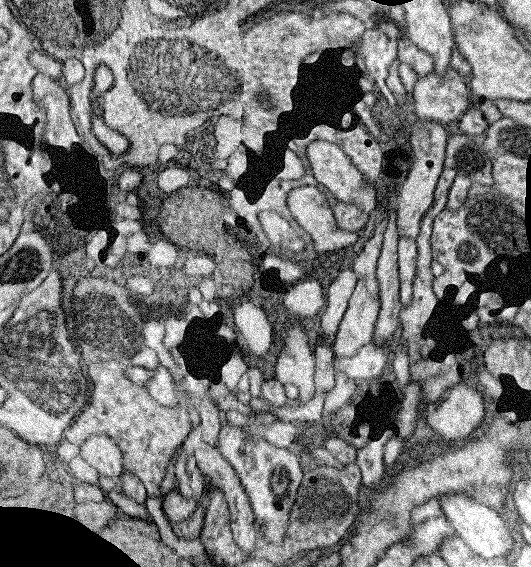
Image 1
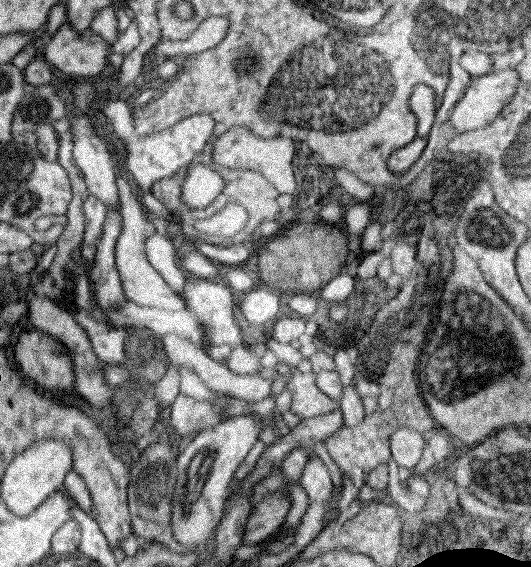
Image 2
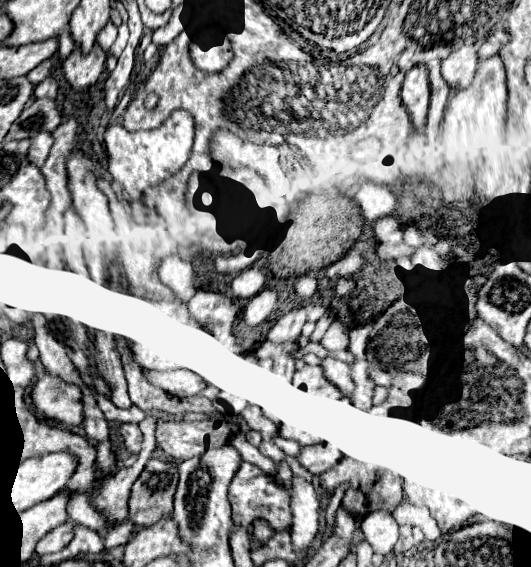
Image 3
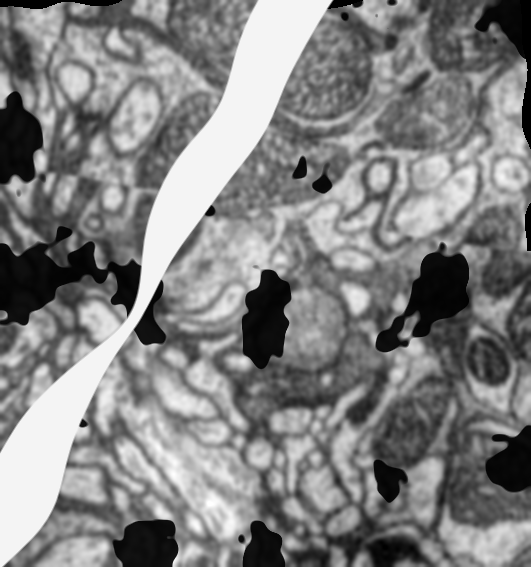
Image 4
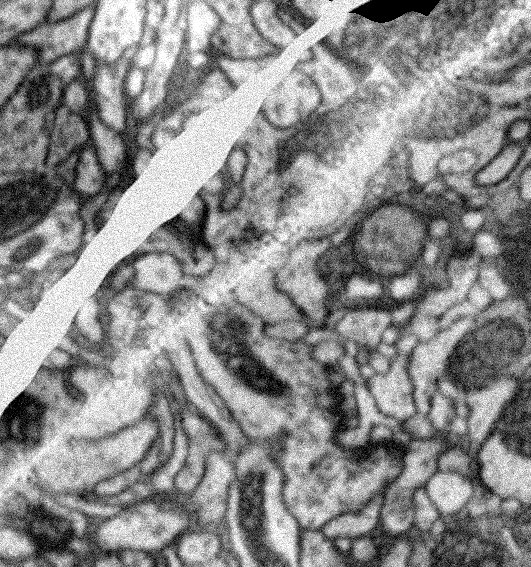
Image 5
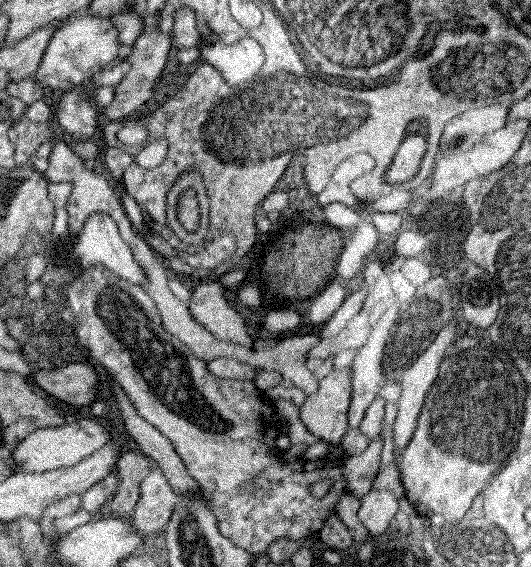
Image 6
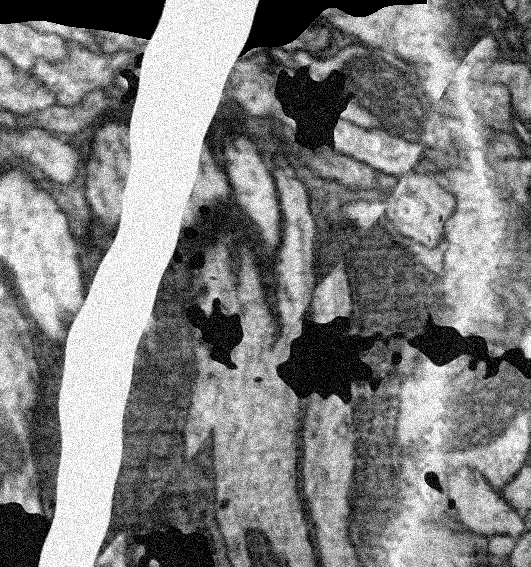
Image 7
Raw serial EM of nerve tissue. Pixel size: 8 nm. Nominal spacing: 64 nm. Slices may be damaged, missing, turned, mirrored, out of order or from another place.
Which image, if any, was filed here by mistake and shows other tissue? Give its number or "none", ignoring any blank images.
7

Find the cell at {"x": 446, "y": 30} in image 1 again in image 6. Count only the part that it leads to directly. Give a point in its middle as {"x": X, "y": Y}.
{"x": 81, "y": 49}

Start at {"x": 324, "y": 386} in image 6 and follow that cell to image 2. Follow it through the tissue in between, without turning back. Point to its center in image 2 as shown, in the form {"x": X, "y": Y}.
{"x": 307, "y": 400}

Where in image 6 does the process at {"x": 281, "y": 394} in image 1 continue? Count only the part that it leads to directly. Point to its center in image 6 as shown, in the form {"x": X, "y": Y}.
{"x": 267, "y": 380}

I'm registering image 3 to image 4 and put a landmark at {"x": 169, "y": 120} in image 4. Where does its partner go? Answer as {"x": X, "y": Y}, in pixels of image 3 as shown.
{"x": 246, "y": 68}

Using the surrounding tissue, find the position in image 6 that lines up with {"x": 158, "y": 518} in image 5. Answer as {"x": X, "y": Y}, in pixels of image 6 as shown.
{"x": 99, "y": 541}

